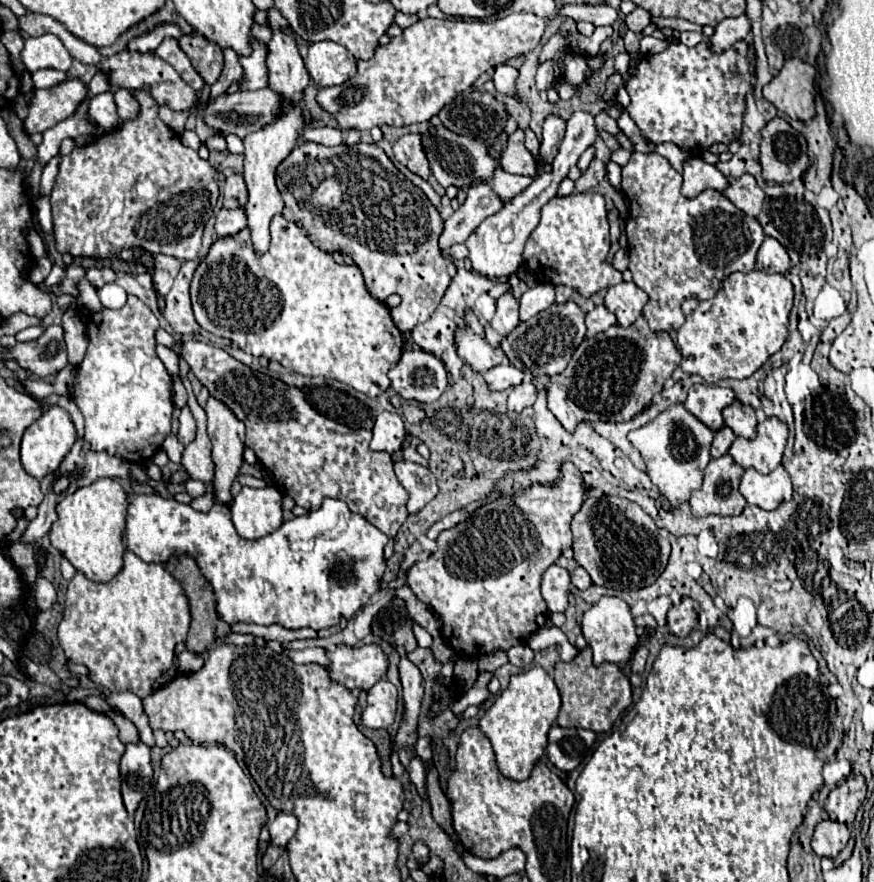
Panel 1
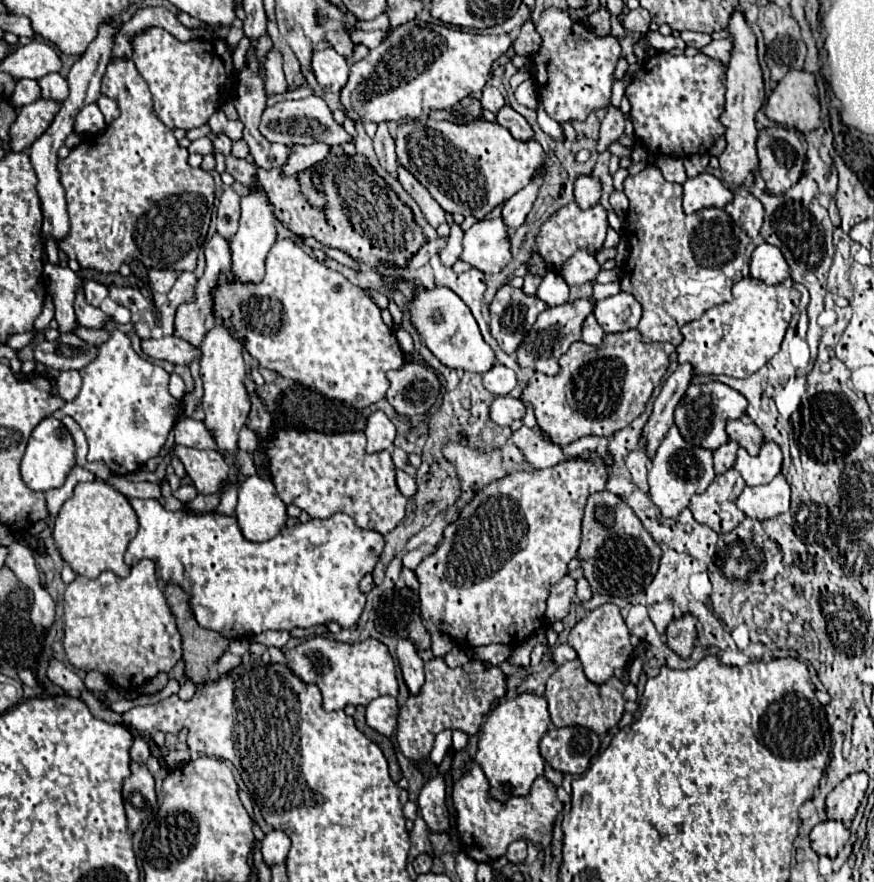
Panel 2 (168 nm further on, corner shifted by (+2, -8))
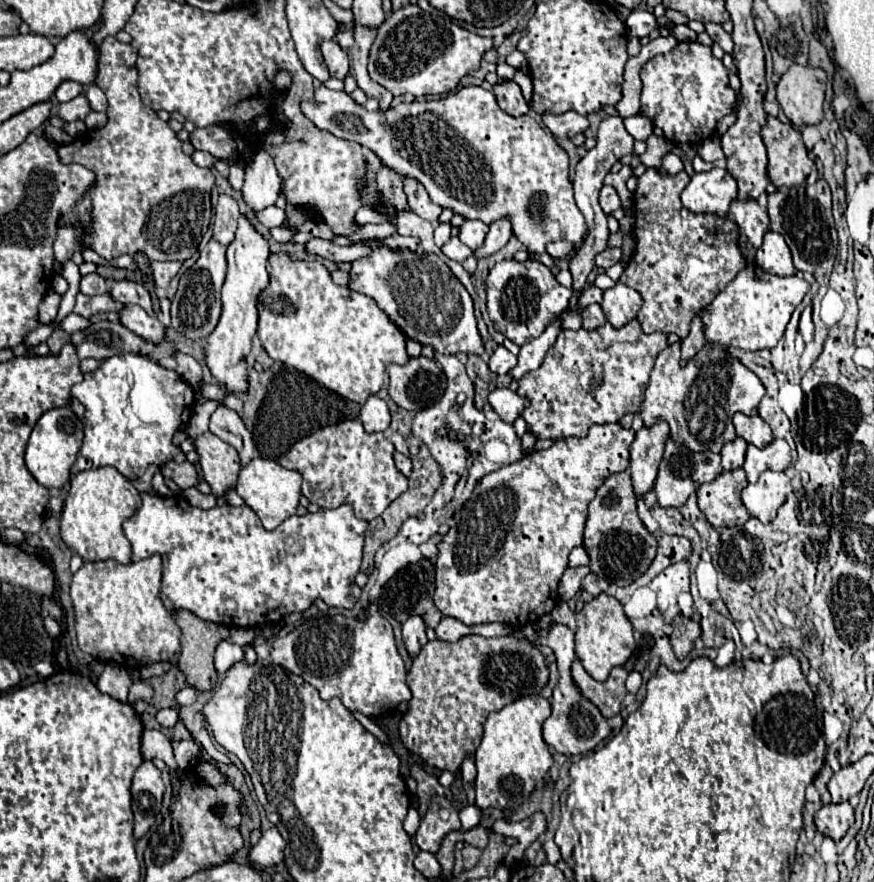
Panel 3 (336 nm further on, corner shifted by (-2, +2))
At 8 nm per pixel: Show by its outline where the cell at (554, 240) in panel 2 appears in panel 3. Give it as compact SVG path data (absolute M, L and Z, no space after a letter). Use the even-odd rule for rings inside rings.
M605 185L605 187L601 189L599 203L601 203L601 209L603 209L607 215L611 215L615 209L619 209L619 207L621 207L621 201L619 201L619 195L617 195L615 187L607 187L607 185Z

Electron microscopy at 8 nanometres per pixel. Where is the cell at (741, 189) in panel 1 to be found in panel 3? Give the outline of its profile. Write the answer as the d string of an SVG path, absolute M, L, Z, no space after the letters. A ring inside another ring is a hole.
M735 199L729 209L729 219L739 227L739 233L747 237L753 249L761 247L763 235L769 229L769 217L759 207L757 201L739 201Z

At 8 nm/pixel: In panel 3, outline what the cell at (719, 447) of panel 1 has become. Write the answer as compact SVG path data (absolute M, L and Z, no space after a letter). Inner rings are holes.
M737 437L735 441L731 441L729 445L725 445L723 451L721 451L723 469L725 469L725 471L731 471L731 469L741 467L743 461L745 461L745 449L747 449L747 443L741 441L739 437Z

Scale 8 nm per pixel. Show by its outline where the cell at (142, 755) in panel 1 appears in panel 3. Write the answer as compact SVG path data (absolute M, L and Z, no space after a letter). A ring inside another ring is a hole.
M143 761L135 771L131 785L135 839L141 839L155 823L155 817L161 811L163 793L165 793L165 785L161 781L161 771L151 761Z

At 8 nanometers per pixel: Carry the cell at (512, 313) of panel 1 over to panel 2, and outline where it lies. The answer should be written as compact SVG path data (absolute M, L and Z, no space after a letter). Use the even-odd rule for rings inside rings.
M503 285L489 305L493 339L505 353L513 355L543 309L545 305L539 305L537 297L529 297L521 289Z

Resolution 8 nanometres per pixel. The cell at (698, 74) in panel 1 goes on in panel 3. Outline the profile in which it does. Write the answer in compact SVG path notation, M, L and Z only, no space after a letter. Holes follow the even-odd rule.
M695 41L695 43L679 43L673 51L665 53L665 55L655 55L653 59L649 59L649 61L643 65L643 69L641 69L641 79L643 79L643 93L641 93L641 111L639 111L639 113L645 115L645 117L649 117L649 119L655 123L655 127L663 129L665 139L671 141L671 143L675 143L675 145L699 145L701 141L705 141L707 137L711 137L711 135L715 133L717 121L719 121L723 115L729 115L729 113L731 113L731 107L733 107L733 103L735 103L735 91L729 87L729 71L725 69L723 61L719 61L719 59L711 53L711 47L705 47L705 45L697 43L697 41Z

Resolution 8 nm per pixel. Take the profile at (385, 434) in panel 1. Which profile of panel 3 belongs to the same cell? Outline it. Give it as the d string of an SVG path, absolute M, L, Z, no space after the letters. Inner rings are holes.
M371 395L365 405L361 407L361 415L359 415L363 427L367 433L375 433L375 431L385 431L389 427L389 421L391 421L391 415L389 415L389 409L387 409L387 403L377 397L377 395Z

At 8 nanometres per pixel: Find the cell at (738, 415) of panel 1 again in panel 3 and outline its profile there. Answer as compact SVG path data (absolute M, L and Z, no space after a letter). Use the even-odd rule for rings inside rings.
M737 413L733 417L733 425L737 429L737 437L745 439L751 445L765 447L765 445L769 445L773 441L773 433L771 433L769 425L757 413L753 413L753 415Z

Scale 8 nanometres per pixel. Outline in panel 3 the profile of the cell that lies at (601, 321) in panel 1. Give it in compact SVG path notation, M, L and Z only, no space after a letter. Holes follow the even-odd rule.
M595 303L595 305L589 305L581 311L581 319L583 319L583 329L597 329L601 325L605 325L605 315L601 311L601 307Z

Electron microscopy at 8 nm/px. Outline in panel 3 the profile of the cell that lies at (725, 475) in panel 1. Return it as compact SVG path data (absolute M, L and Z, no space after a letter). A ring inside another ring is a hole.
M743 469L723 471L711 483L697 489L699 509L705 519L715 527L741 527L751 517L741 501L741 491L747 487Z

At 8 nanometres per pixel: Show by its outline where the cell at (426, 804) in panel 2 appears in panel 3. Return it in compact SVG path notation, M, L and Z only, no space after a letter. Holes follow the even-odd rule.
M435 795L431 799L429 811L421 819L421 825L415 833L415 841L417 841L419 849L437 853L443 837L451 831L457 831L459 827L461 827L461 823L459 823L459 813L455 811L455 807L445 797Z

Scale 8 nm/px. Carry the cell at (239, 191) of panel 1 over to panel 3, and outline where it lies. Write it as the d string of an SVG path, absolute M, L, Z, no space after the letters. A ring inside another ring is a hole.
M221 195L215 207L215 227L213 227L213 239L221 245L229 245L235 239L237 229L237 217L239 207L237 201L231 195Z

